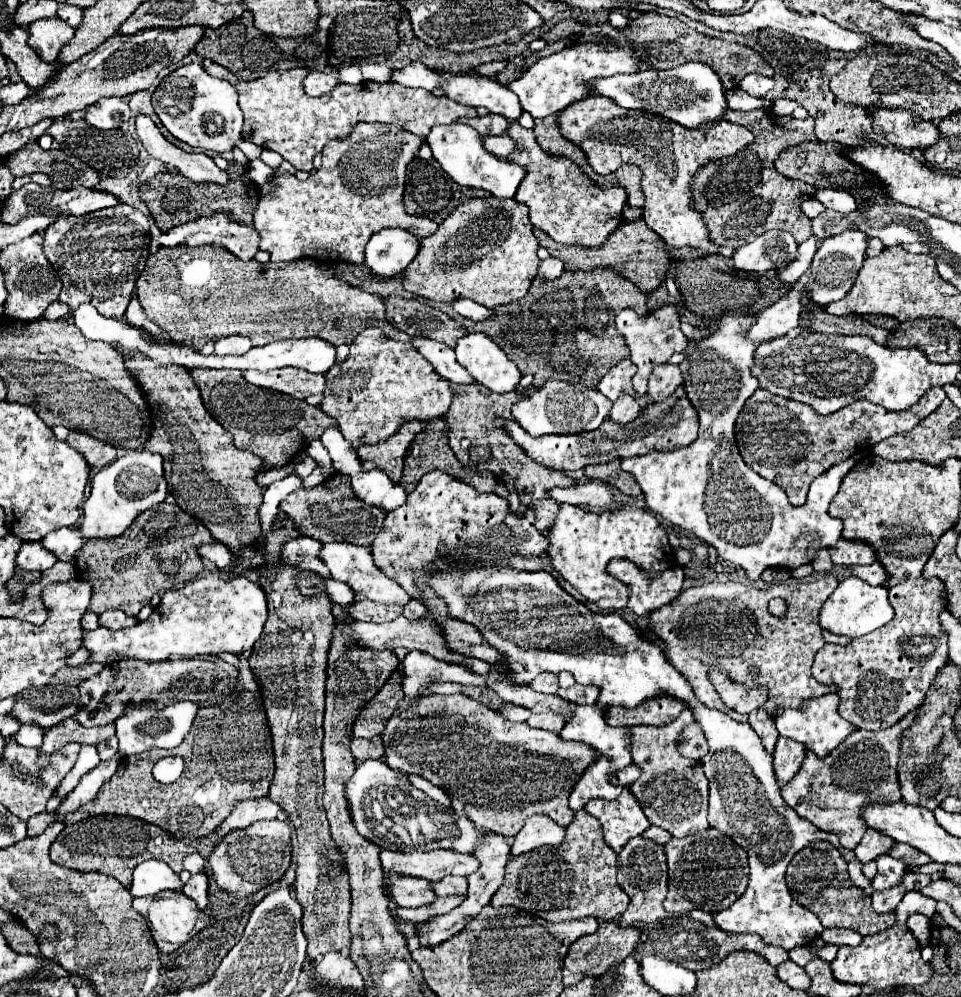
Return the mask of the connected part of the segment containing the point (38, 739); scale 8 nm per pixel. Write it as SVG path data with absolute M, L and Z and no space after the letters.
M27 723L27 725L21 725L15 739L23 747L39 747L43 743L43 735L45 735L43 727L39 727L37 723Z

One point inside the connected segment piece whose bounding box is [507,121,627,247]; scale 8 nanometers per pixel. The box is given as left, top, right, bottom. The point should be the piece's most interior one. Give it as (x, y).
(563, 201)

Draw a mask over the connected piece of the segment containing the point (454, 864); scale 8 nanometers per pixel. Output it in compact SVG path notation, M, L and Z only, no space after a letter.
M435 849L427 853L403 853L403 851L381 851L381 863L385 871L393 871L407 877L421 877L427 881L439 881L447 875L471 875L479 869L479 859L471 853L455 853L447 849Z

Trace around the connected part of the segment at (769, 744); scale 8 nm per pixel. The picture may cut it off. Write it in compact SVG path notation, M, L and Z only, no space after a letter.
M751 711L749 713L749 725L757 731L757 735L761 737L763 741L763 747L771 753L775 743L777 743L777 737L779 733L775 731L775 721L771 715L763 713L763 711Z

